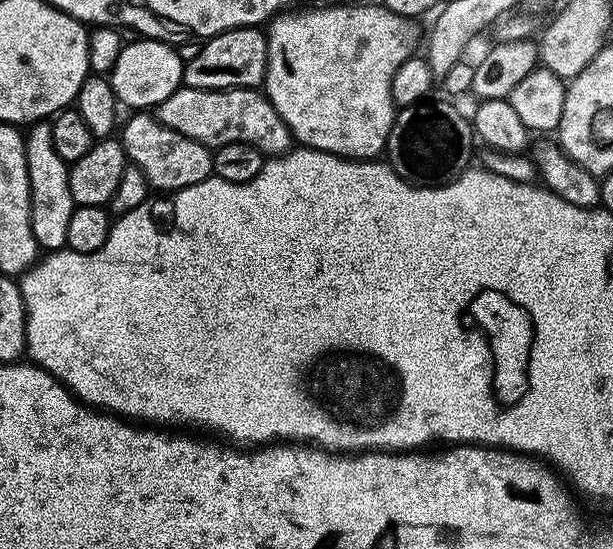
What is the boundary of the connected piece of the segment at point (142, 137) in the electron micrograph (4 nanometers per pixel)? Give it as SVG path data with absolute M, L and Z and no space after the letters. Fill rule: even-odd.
M136 110L129 116L132 117L125 124L123 121L122 127L119 129L118 139L124 146L124 152L129 158L131 167L139 175L144 176L153 189L160 188L156 190L164 194L177 192L179 188L194 186L213 175L212 152L205 144L194 142L194 138L186 138L186 134L178 134L178 130L170 130L170 126L163 124L151 111Z

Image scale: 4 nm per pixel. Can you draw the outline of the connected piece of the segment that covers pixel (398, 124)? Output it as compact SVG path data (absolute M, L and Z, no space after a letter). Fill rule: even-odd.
M421 102L419 104L412 104L409 108L399 109L396 113L396 121L392 124L392 133L388 136L388 147L386 149L387 163L393 168L395 172L402 177L407 184L416 184L419 188L441 188L446 186L452 180L457 180L462 173L469 171L472 160L472 140L474 144L474 129L470 123L469 117L464 116L452 104L432 104L433 102Z

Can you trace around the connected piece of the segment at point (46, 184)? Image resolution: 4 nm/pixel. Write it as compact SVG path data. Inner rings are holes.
M47 134L29 135L24 146L26 170L29 172L30 228L40 250L58 252L66 245L70 218L76 210L76 203L70 195L69 164L58 154L58 150L54 150L54 142Z

